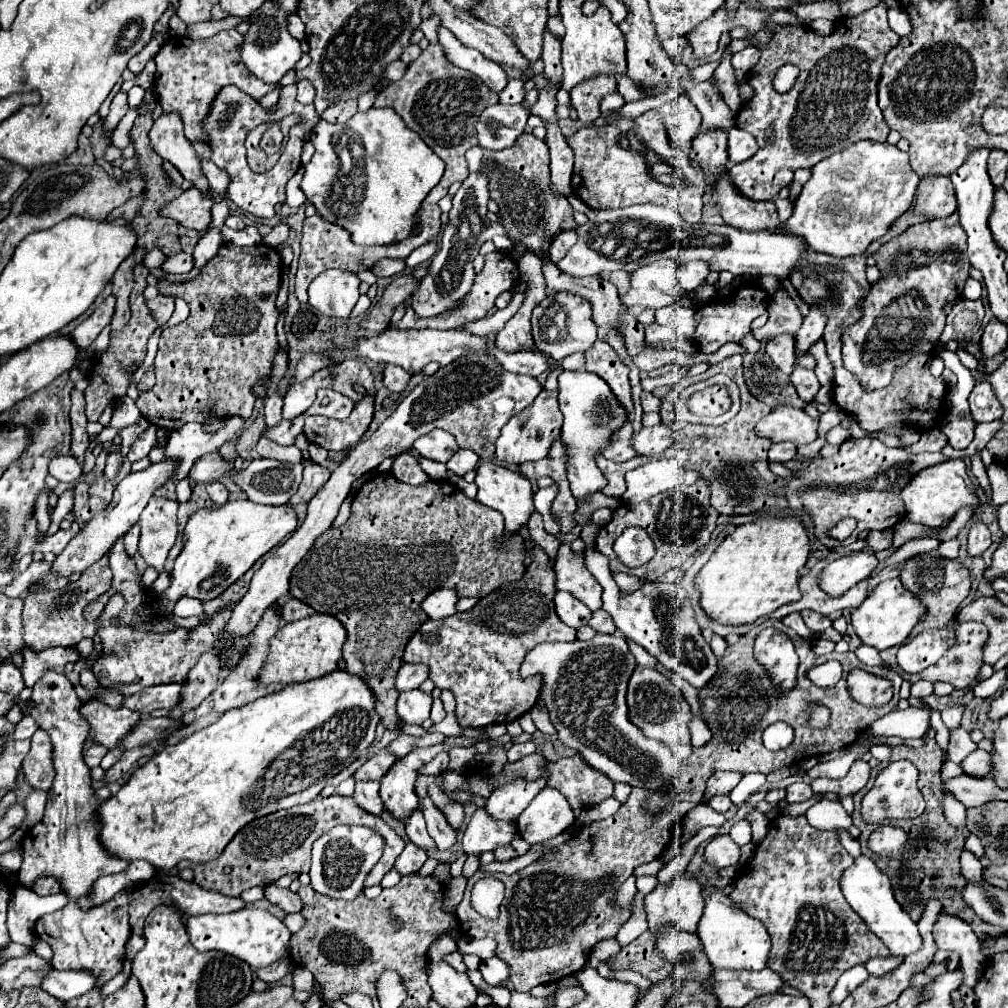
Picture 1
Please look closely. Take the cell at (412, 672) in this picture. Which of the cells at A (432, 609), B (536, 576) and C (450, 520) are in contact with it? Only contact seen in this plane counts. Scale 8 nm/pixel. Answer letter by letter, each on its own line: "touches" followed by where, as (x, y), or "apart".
A: apart
B: touches (420, 663)
C: touches (395, 679)

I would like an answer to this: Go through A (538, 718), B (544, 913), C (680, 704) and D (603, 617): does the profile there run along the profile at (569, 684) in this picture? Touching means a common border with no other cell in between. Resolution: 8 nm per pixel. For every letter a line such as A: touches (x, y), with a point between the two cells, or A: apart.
A: touches (551, 722)
B: touches (643, 801)
C: touches (630, 719)
D: touches (606, 633)

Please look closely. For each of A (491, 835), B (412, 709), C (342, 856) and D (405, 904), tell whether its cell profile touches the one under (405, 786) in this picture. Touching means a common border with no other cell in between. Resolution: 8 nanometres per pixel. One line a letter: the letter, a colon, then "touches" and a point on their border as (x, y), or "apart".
A: apart
B: apart
C: apart
D: apart

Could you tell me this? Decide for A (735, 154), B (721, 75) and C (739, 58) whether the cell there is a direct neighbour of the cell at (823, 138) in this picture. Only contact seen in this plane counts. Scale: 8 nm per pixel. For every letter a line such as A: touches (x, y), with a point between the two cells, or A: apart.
A: touches (756, 142)
B: touches (740, 109)
C: touches (758, 59)

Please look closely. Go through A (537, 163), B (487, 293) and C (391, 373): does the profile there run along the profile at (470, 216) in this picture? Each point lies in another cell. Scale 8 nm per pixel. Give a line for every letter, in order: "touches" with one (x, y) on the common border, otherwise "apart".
A: touches (487, 177)
B: touches (446, 312)
C: apart

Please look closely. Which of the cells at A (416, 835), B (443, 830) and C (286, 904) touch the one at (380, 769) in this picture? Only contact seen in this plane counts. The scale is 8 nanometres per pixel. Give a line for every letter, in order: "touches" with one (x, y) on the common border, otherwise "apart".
A: apart
B: apart
C: apart

